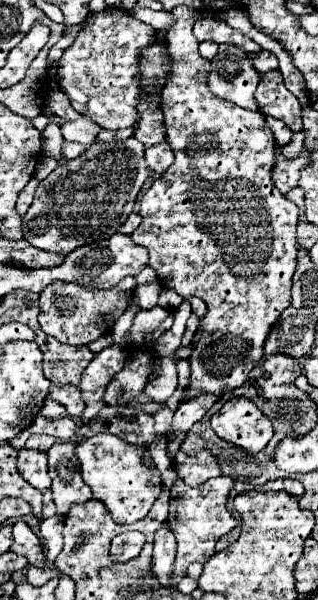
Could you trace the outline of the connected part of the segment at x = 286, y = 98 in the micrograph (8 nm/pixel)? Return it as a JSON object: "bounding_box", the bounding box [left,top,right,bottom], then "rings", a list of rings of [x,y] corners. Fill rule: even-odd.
{"bounding_box":[255,70,301,132],"rings":[[[269,70],[261,76],[261,82],[255,90],[255,102],[259,112],[265,116],[273,116],[283,120],[291,132],[301,132],[301,104],[299,100],[285,88],[281,72]]]}

